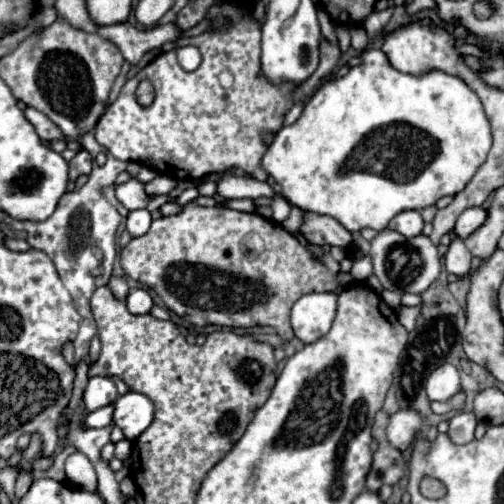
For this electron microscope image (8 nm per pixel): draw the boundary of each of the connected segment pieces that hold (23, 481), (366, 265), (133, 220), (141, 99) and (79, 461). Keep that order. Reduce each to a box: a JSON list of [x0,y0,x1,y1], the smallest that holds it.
[[16,470,32,498],[350,256,373,281],[126,210,152,238],[136,80,154,106],[66,452,96,492]]

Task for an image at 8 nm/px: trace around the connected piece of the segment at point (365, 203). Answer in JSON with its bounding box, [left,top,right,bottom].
[262,50,492,232]

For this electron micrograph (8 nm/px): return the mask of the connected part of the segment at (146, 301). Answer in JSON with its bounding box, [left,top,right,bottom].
[126,288,154,314]

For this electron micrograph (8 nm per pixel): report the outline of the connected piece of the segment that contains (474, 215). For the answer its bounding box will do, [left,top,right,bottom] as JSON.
[454,208,486,238]

